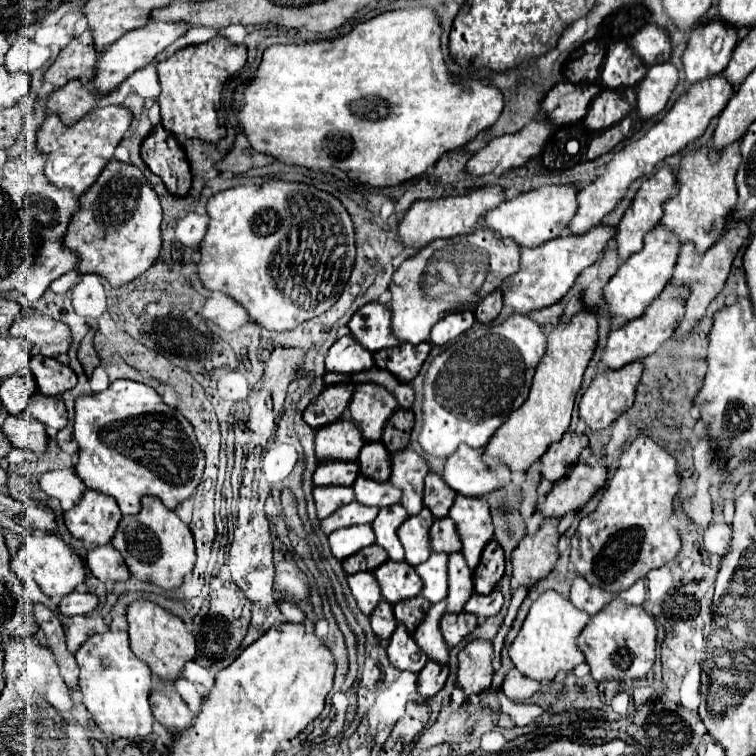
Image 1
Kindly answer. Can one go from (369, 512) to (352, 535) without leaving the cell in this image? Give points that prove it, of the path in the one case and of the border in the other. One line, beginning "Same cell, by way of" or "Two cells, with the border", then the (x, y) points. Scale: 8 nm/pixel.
Two cells, with the border (328, 535), (335, 532), (335, 530), (345, 529), (347, 526), (371, 525)

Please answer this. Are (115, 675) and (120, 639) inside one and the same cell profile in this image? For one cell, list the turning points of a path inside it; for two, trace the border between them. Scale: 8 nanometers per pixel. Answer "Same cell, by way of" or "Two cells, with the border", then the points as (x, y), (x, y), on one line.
Same cell, by way of (124, 672), (112, 652)

